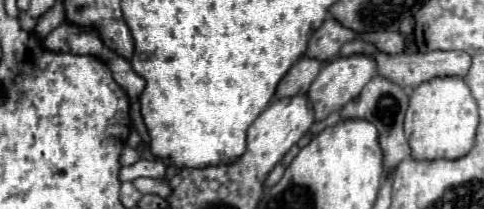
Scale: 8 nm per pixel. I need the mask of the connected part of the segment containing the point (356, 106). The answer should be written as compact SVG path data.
M375 75L361 91L359 97L355 97L353 101L349 101L343 109L341 109L341 117L343 119L367 119L371 123L375 123L375 127L379 129L379 143L383 149L383 163L385 169L389 167L397 167L405 157L411 155L411 147L407 143L407 137L403 133L403 117L407 111L407 93L403 87L399 87L397 83Z

